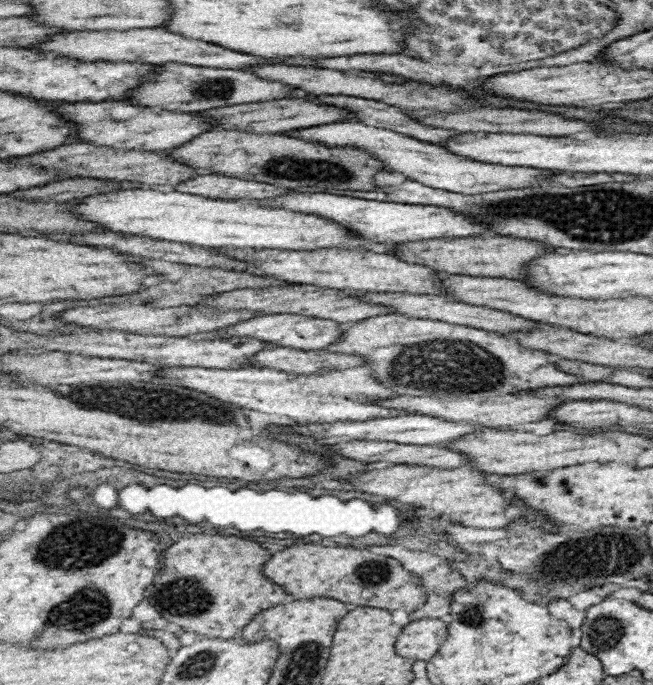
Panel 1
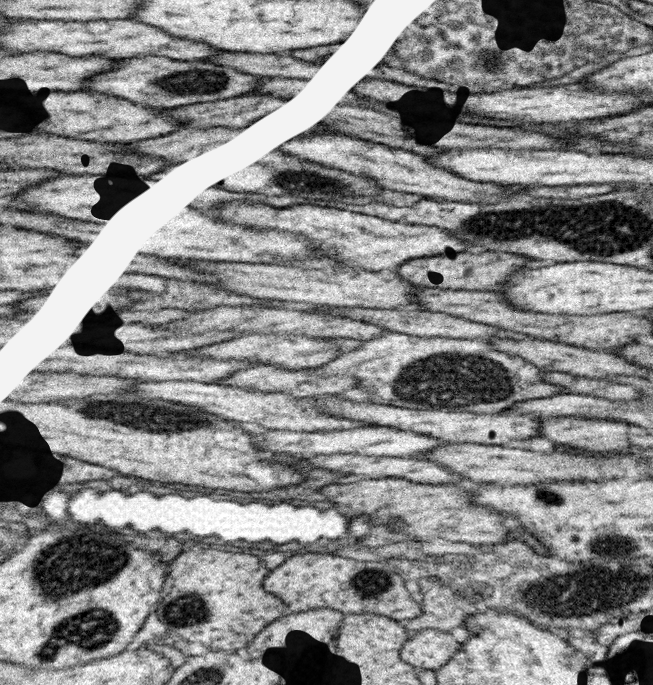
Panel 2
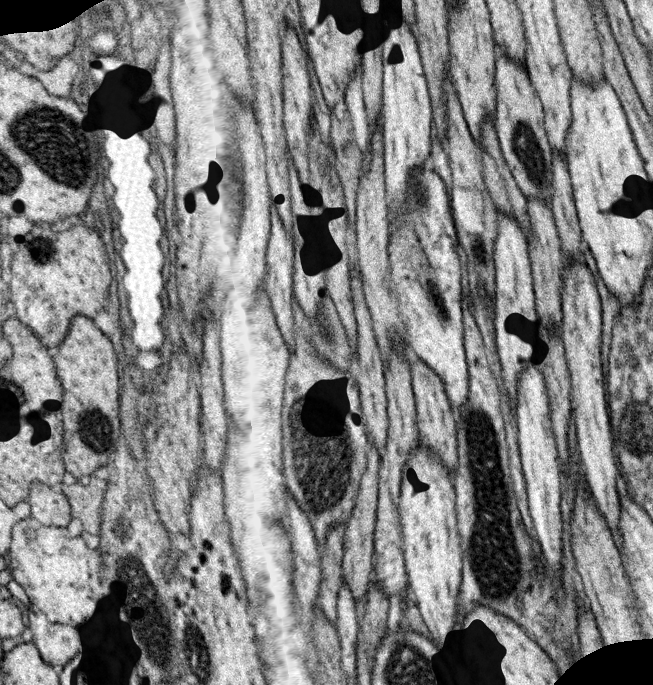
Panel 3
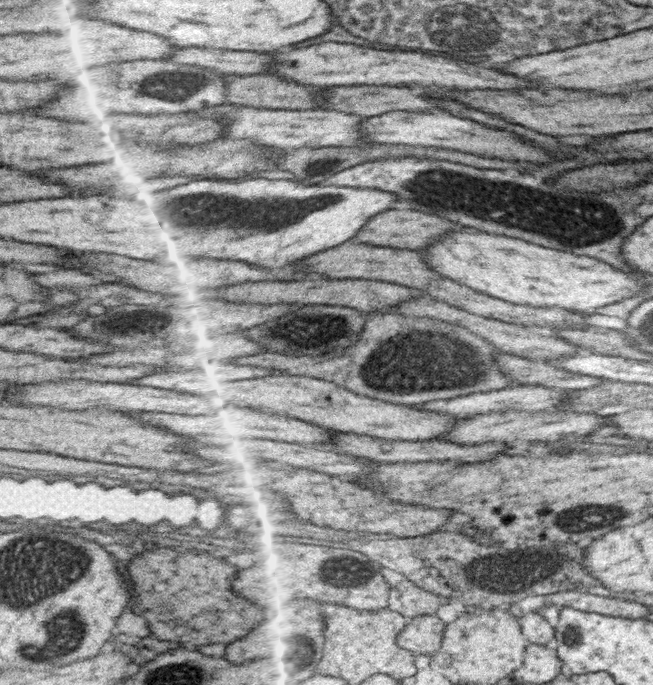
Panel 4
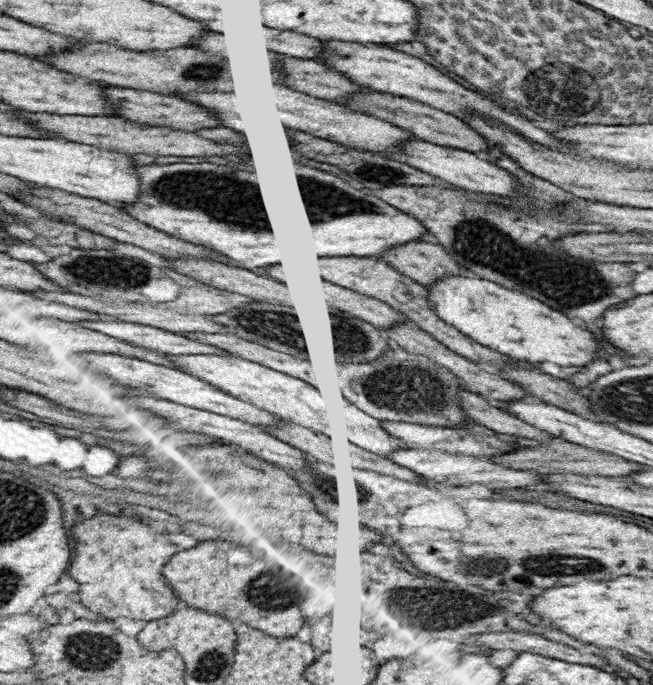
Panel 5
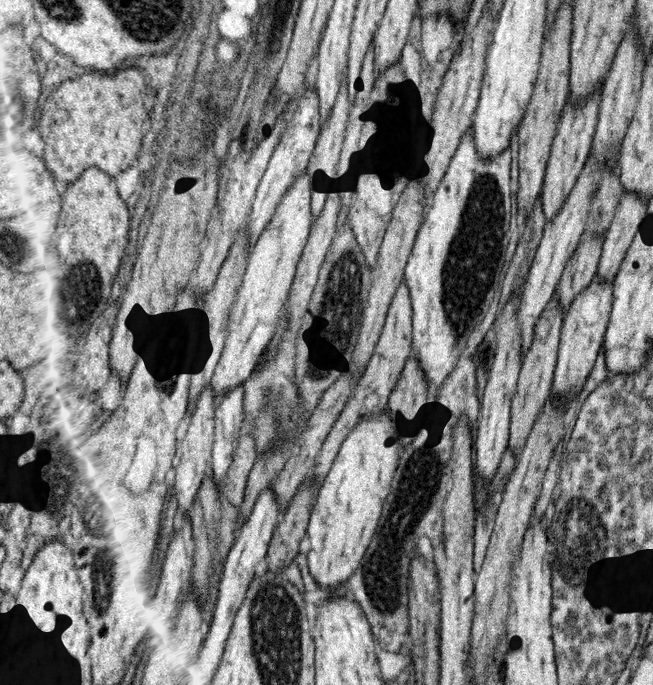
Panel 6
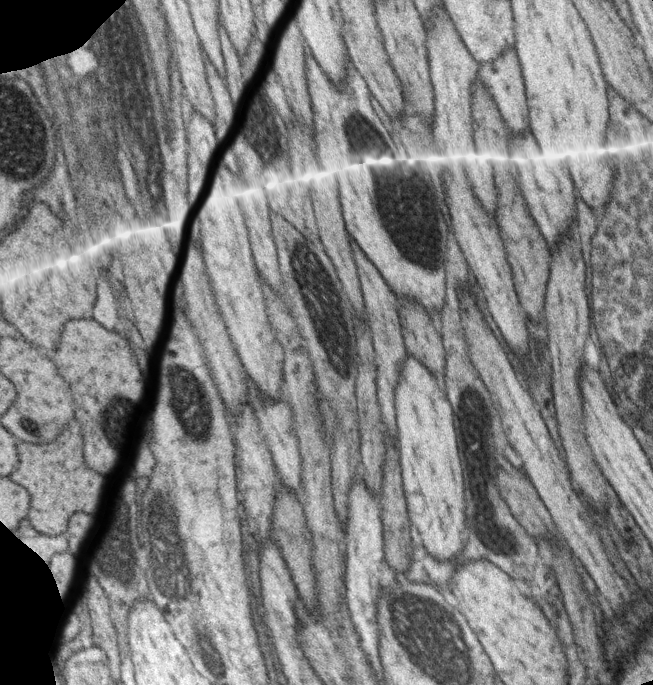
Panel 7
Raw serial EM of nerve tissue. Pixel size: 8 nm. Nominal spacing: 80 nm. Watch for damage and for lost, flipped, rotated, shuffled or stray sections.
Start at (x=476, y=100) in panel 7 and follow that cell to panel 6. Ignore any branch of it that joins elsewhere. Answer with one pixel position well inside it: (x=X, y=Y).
(x=581, y=268)

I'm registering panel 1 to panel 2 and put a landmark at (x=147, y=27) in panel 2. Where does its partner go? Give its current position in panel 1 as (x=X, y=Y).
(x=156, y=36)

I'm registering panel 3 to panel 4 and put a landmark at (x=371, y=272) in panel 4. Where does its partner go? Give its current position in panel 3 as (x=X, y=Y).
(x=386, y=375)

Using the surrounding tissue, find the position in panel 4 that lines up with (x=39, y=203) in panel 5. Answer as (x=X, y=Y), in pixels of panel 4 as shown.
(x=41, y=268)

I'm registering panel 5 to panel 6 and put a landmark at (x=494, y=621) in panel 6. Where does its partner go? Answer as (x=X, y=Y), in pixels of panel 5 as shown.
(x=615, y=181)

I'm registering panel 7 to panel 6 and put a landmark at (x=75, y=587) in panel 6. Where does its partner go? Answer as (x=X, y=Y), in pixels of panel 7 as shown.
(x=185, y=659)

